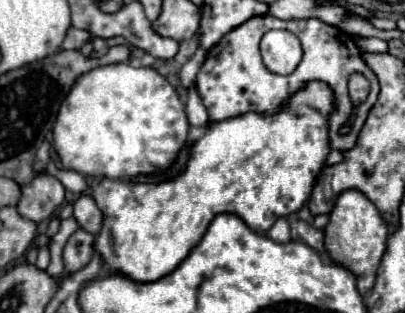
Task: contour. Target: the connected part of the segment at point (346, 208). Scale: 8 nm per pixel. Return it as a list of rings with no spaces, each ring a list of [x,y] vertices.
[[[348,189],[336,199],[324,235],[326,235],[324,237],[326,251],[330,253],[334,263],[350,269],[356,275],[360,293],[366,295],[374,285],[374,277],[380,267],[382,253],[386,251],[388,229],[380,211],[374,207],[374,203],[370,203],[370,199],[366,199],[366,195],[362,195],[356,189]]]

